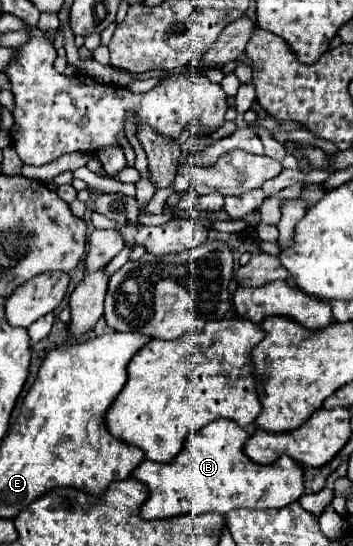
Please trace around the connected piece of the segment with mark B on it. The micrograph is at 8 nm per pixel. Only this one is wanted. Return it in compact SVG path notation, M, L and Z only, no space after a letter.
M217 419L203 429L195 431L189 435L189 441L181 449L181 453L167 465L163 463L153 463L153 461L143 461L135 471L133 477L139 479L149 487L149 499L145 501L141 509L143 519L169 519L177 517L183 513L211 513L217 511L221 515L229 513L231 509L247 507L247 509L281 509L287 507L289 503L297 501L303 495L303 469L299 463L293 463L289 457L277 459L273 465L259 465L253 463L245 453L243 445L249 439L249 433L243 427L237 427L237 423L227 421L227 419Z

